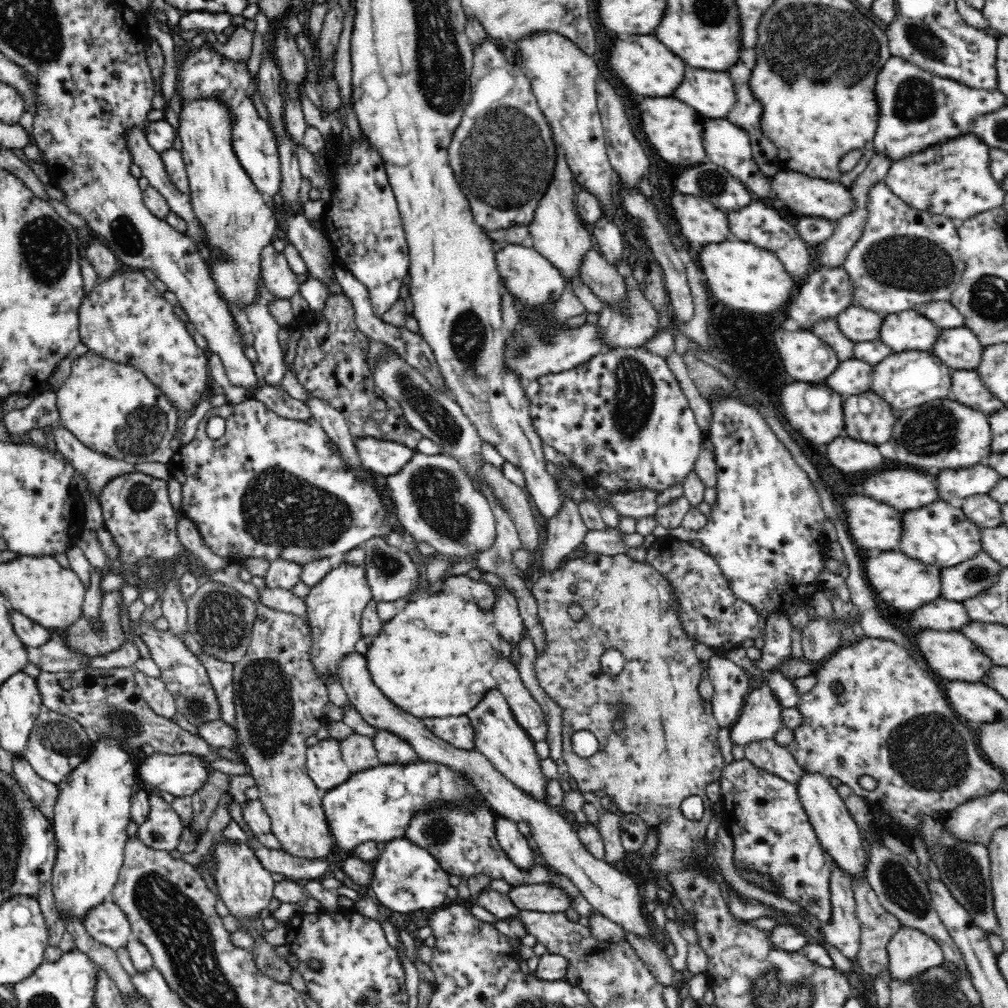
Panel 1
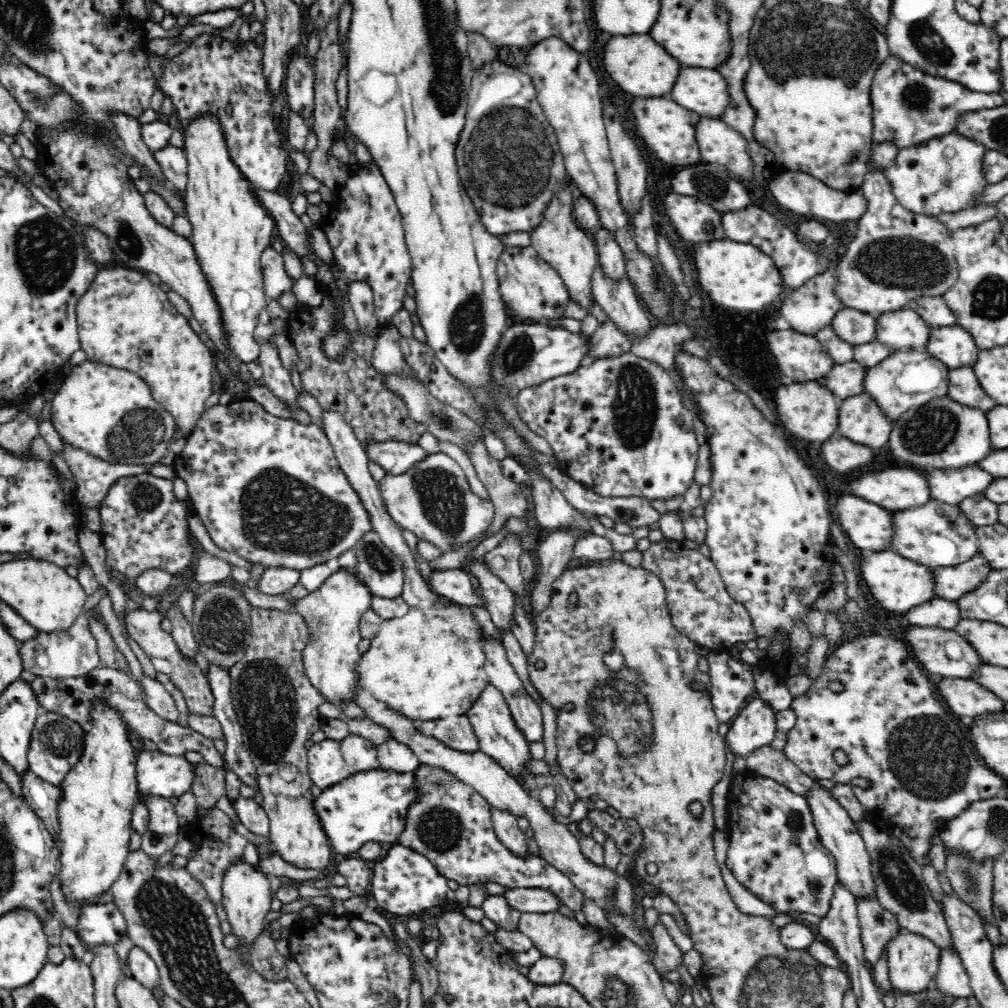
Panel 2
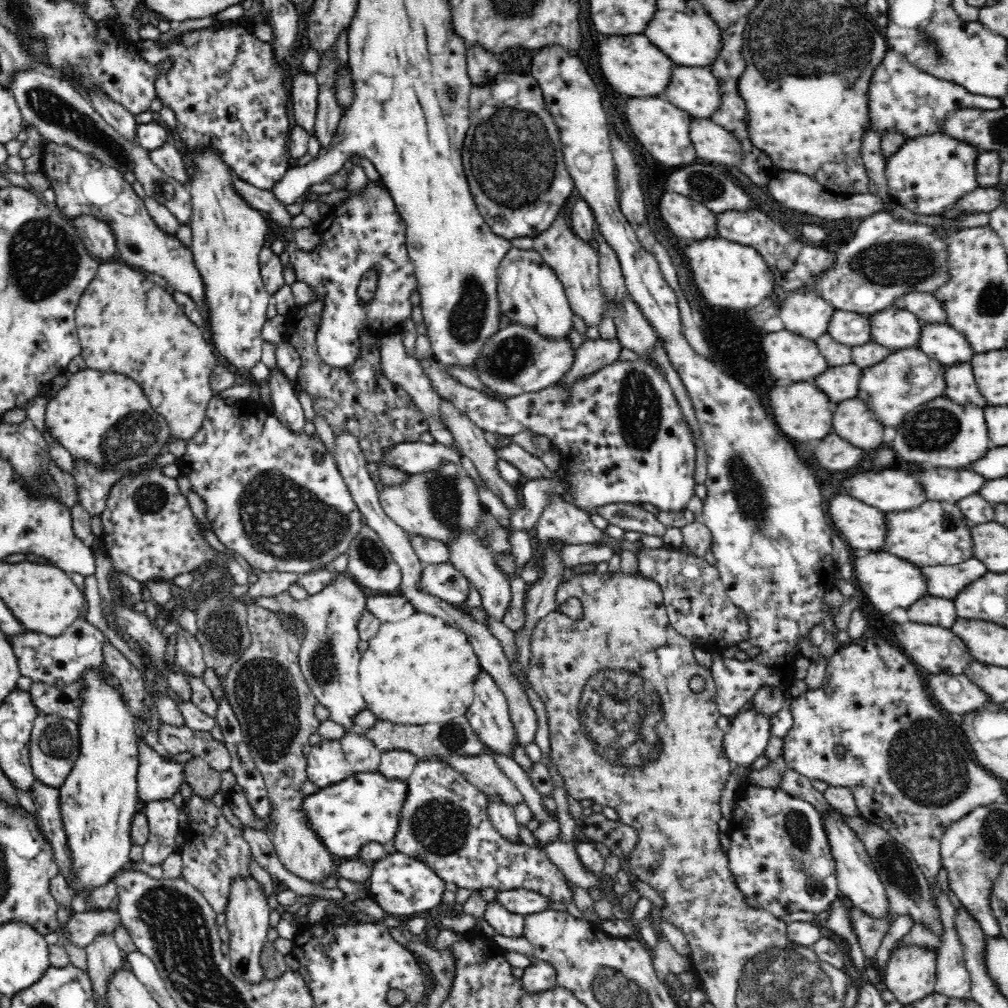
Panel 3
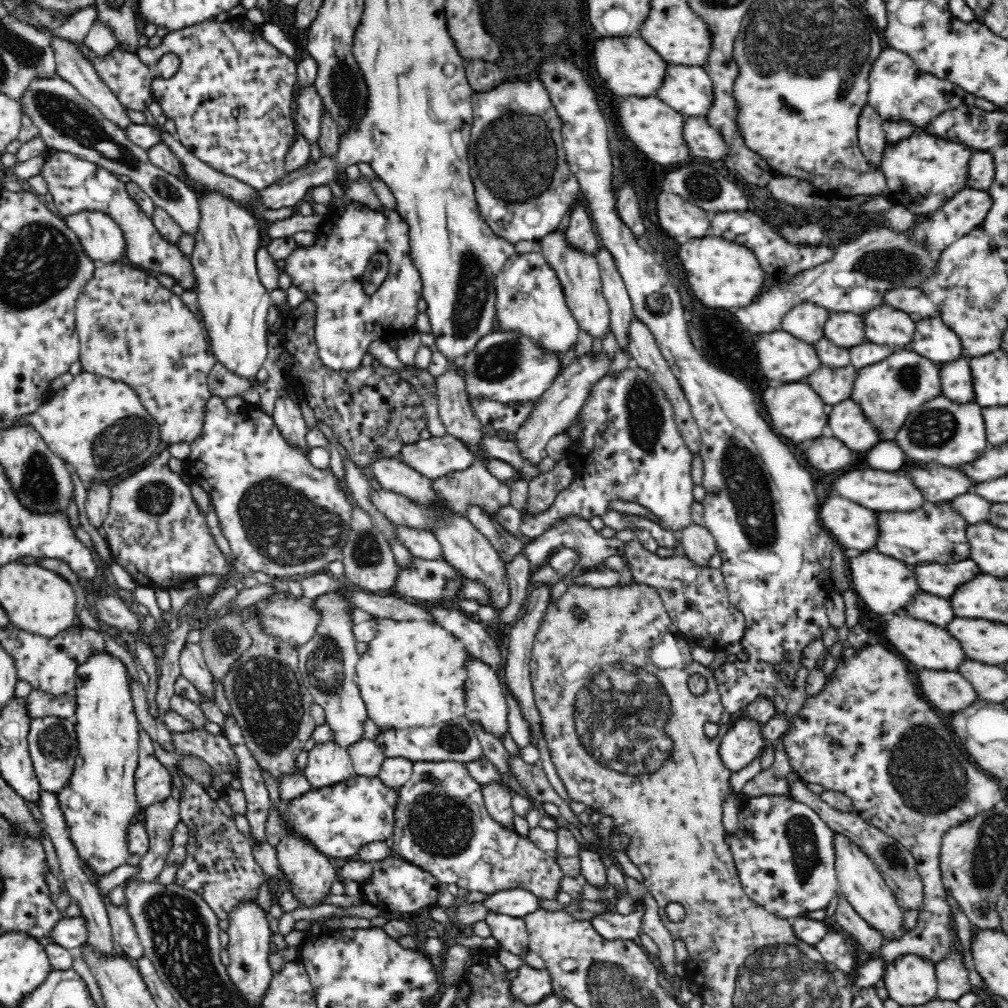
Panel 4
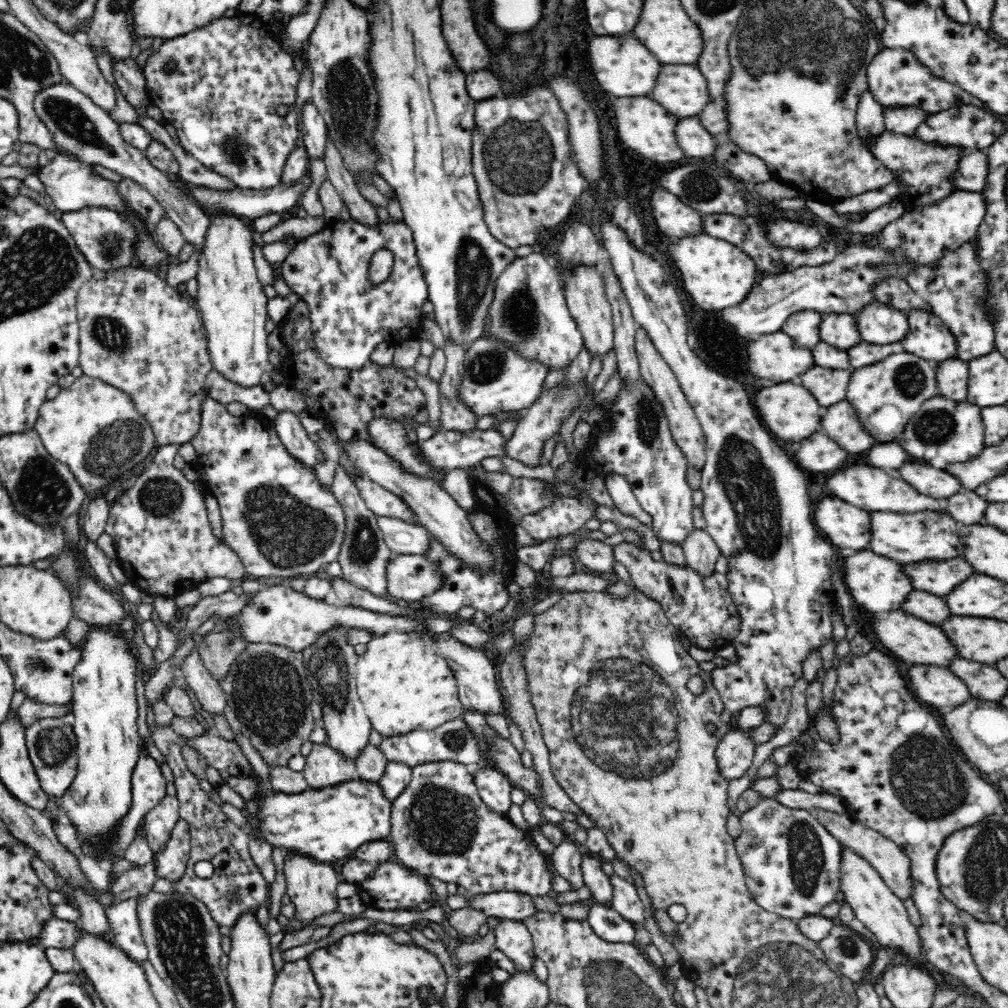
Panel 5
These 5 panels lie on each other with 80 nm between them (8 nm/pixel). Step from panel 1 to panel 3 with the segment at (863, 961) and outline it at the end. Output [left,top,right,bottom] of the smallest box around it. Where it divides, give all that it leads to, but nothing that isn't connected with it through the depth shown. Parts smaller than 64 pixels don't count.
[850,911,890,962]

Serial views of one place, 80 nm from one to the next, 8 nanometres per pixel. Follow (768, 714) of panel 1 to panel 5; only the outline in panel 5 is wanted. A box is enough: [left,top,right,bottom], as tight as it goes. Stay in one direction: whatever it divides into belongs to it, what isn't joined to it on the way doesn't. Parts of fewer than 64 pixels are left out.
[715,727,754,783]

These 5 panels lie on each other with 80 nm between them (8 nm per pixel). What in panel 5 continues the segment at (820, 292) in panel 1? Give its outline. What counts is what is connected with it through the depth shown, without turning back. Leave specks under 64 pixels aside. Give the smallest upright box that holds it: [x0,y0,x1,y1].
[781,312,823,351]

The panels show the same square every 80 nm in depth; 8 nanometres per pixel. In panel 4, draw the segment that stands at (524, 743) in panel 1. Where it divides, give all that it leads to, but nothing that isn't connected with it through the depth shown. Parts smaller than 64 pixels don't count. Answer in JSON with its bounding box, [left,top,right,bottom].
[462,654,509,739]

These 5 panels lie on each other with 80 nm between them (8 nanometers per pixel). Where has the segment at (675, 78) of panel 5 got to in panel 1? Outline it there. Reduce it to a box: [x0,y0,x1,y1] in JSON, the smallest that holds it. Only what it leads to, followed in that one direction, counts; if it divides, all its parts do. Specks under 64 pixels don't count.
[674,68,736,118]

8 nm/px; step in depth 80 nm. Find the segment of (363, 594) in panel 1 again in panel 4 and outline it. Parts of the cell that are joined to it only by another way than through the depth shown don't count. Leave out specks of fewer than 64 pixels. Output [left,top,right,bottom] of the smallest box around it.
[297,593,369,750]

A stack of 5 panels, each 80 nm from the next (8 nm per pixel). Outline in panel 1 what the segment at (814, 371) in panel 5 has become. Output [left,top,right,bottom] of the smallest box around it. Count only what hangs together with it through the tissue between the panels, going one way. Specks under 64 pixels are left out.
[825,357,873,397]

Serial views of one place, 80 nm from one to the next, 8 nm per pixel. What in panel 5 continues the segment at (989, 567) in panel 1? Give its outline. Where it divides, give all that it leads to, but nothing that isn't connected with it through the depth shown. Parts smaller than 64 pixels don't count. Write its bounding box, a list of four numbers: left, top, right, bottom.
[904,556,974,596]

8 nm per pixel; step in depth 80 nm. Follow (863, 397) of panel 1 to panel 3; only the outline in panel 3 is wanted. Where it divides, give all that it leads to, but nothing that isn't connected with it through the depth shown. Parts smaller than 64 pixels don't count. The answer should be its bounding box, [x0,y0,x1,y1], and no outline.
[832,397,884,451]

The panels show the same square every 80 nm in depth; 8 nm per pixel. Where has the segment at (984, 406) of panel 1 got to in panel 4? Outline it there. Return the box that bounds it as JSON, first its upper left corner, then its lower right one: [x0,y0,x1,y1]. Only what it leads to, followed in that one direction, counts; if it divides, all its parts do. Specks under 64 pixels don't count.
[940,358,974,403]

